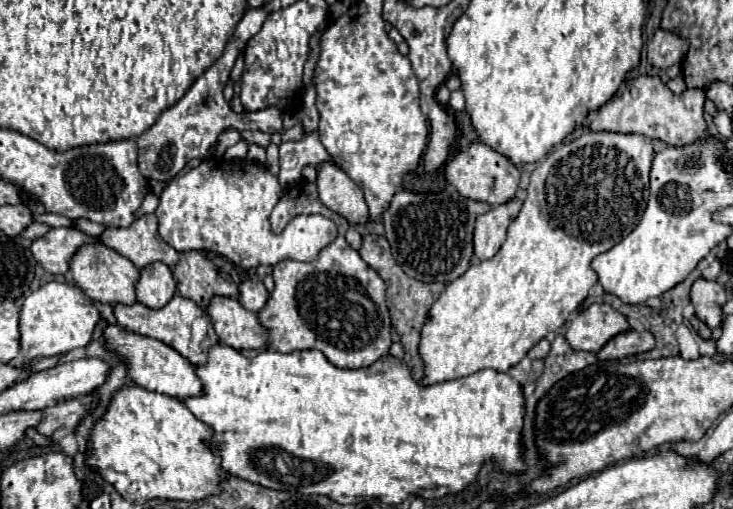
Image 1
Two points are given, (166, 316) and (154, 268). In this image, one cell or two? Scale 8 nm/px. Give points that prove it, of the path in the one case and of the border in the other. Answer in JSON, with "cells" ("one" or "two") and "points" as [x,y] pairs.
{"cells":"two","points":[[138,302],[146,305],[148,308],[157,310],[165,307],[178,292]]}

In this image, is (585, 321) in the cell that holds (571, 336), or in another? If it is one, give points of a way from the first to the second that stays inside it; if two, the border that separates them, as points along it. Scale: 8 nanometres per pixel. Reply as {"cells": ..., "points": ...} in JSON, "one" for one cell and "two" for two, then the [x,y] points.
{"cells":"one","points":[[579,329]]}

